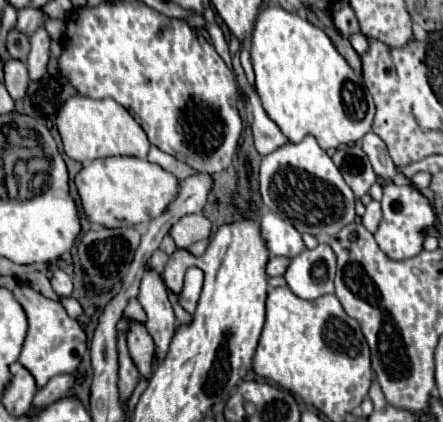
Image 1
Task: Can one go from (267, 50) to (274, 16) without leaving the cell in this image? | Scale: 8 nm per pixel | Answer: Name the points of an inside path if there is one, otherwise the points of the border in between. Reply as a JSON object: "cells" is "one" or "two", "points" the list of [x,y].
{"cells":"one","points":[[274,33]]}

